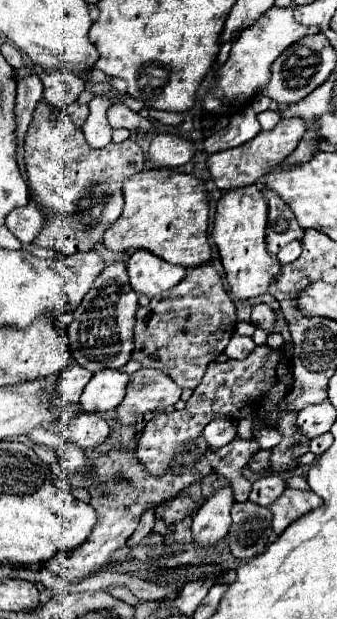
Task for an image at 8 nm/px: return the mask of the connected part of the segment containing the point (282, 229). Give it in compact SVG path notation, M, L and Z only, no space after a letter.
M270 197L268 201L268 225L266 225L266 249L272 257L294 239L302 239L304 229L294 221L288 205L280 197Z

